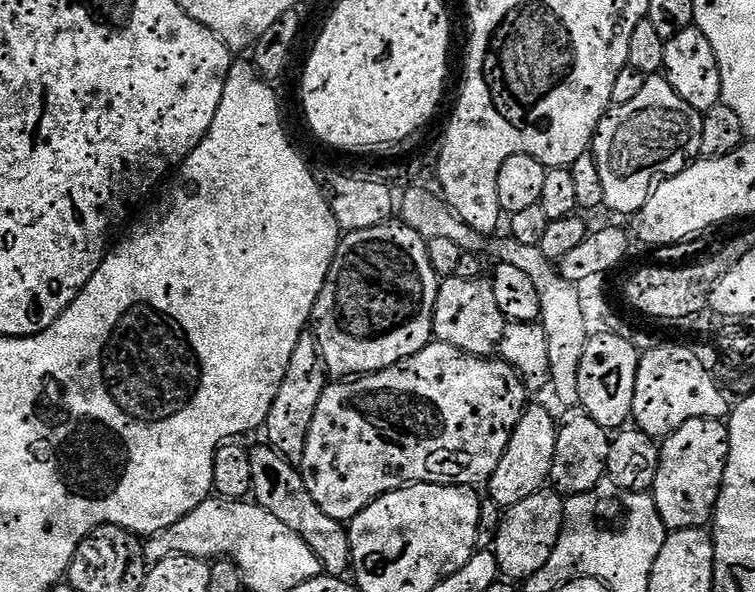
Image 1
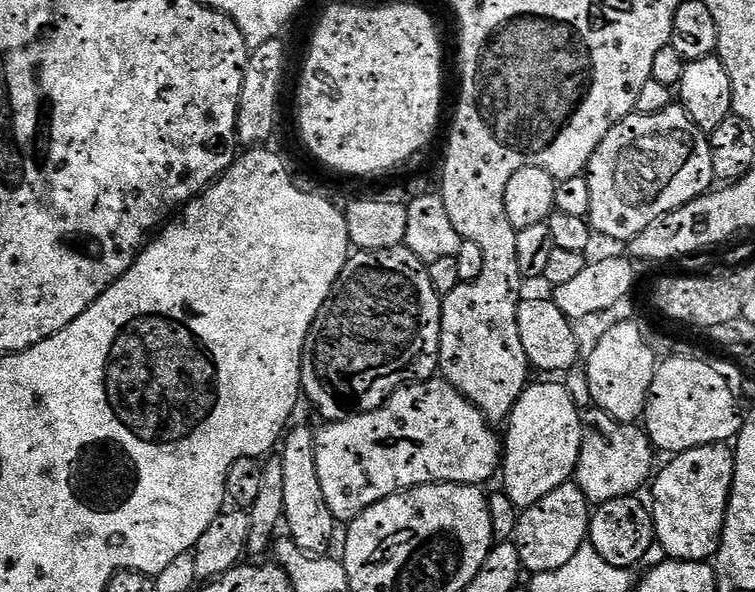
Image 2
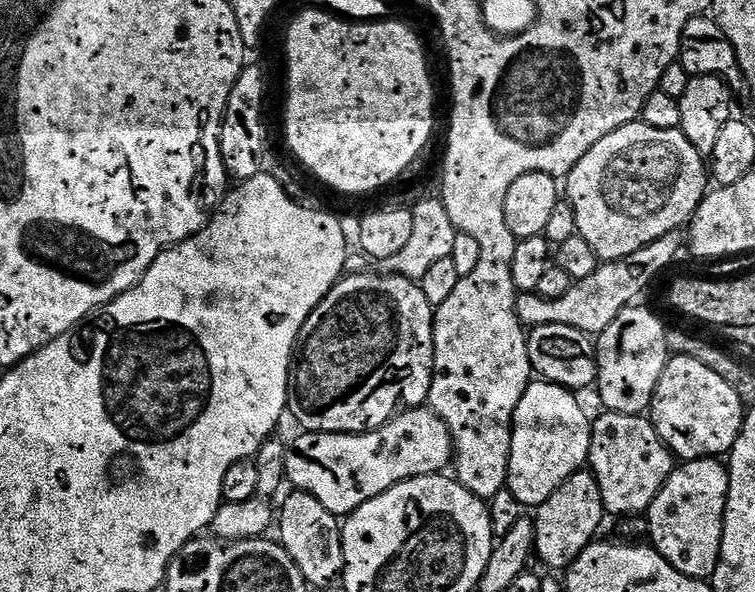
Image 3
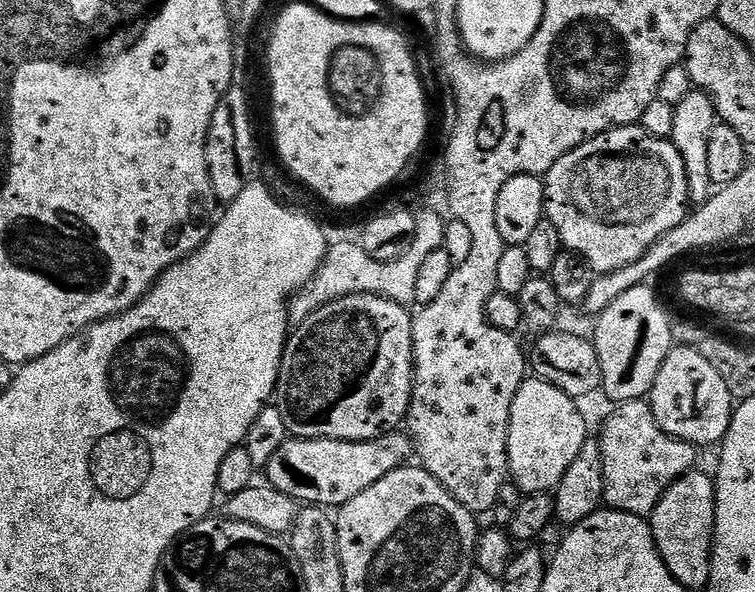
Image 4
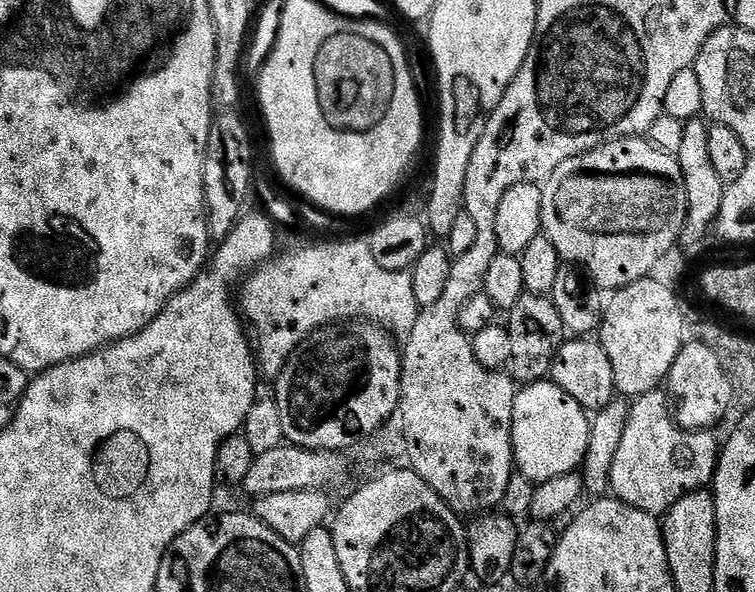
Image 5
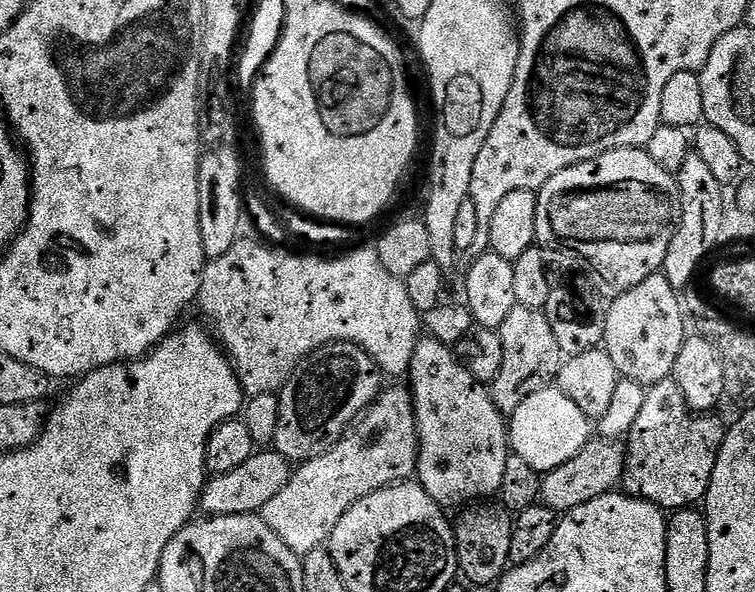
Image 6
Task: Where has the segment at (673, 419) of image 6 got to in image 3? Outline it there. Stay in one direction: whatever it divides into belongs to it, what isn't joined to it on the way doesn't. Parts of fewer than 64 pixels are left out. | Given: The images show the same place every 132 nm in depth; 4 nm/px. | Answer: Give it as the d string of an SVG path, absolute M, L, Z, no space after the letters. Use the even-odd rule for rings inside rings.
M601 411L601 416L591 421L592 437L588 450L587 467L590 469L596 485L600 491L600 497L604 503L605 513L616 516L636 516L647 513L648 507L654 502L660 487L668 480L668 475L674 467L672 452L662 442L660 435L656 433L656 427L652 425L647 415L631 416L630 414L618 414L617 412Z

